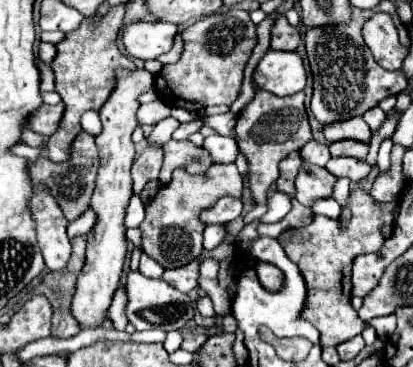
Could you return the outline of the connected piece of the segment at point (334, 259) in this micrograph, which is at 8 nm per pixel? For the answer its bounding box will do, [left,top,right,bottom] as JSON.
[279,190,397,346]

